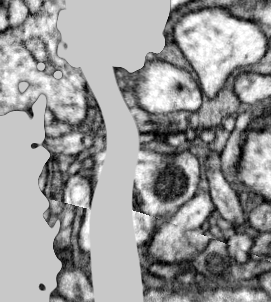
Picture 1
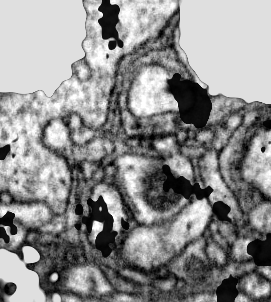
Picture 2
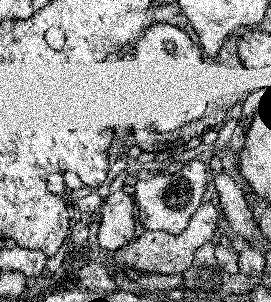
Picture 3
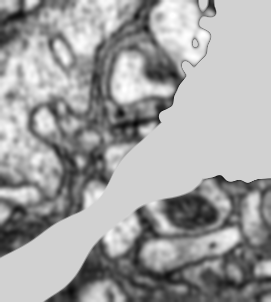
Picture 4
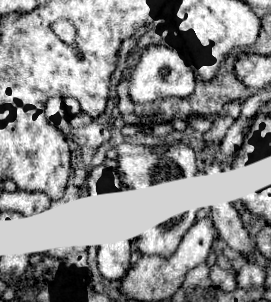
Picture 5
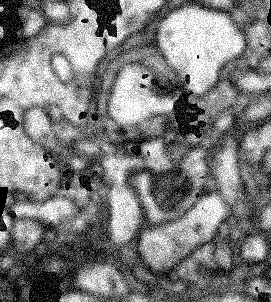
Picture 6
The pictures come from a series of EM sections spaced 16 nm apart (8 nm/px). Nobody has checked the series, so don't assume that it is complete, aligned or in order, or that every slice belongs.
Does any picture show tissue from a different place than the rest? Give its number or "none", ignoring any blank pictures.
none

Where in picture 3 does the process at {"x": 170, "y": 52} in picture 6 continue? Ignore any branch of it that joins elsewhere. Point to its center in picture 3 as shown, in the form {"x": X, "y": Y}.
{"x": 213, "y": 1}

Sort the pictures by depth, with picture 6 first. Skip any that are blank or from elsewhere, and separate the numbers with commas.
6, 4, 2, 1, 5, 3

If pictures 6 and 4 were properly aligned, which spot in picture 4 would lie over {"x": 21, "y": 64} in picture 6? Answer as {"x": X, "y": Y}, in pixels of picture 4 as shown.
{"x": 22, "y": 49}

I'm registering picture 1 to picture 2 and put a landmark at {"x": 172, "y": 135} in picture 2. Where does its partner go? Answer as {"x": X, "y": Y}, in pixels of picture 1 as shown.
{"x": 184, "y": 133}

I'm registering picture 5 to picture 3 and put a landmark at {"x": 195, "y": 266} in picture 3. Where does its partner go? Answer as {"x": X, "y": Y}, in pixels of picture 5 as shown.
{"x": 185, "y": 289}

